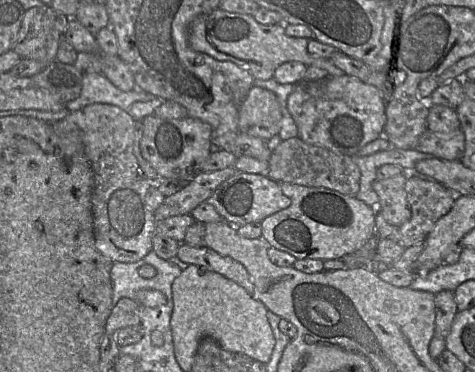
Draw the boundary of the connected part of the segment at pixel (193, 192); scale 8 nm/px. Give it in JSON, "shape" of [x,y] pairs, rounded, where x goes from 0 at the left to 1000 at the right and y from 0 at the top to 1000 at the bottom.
{"shape":[[[493,446],[444,462],[417,465],[385,508],[347,530],[324,567],[331,591],[371,578],[400,575],[478,481],[503,462]]]}

